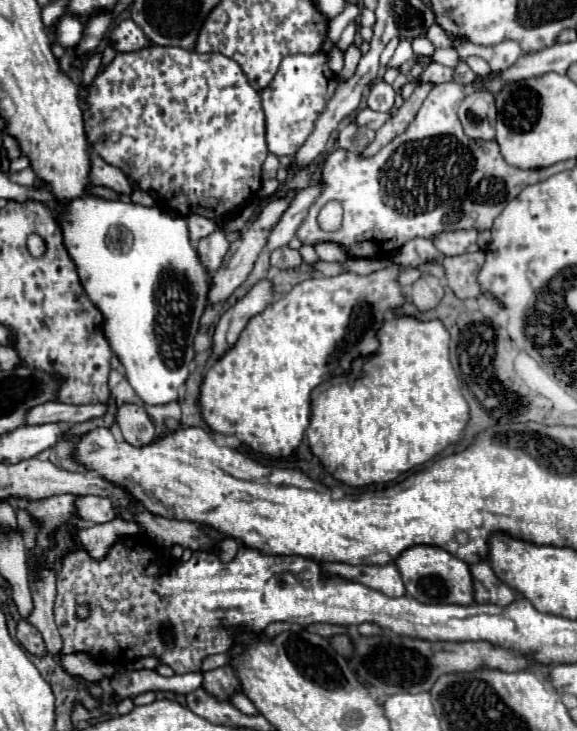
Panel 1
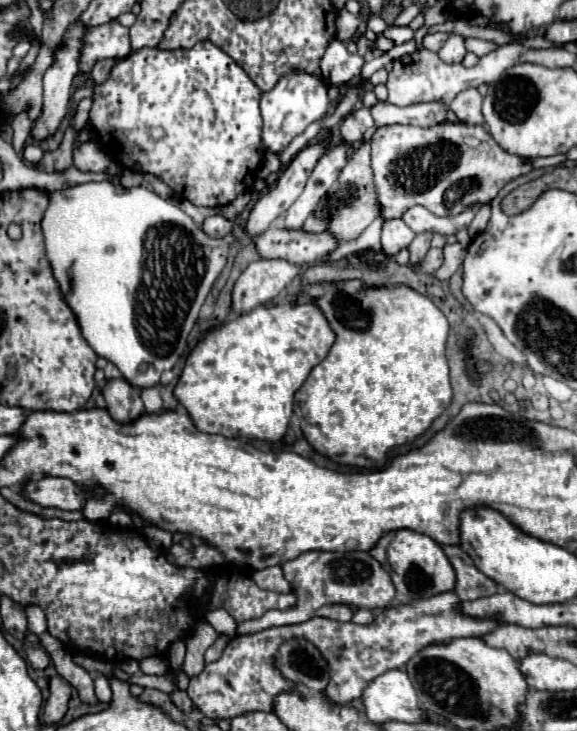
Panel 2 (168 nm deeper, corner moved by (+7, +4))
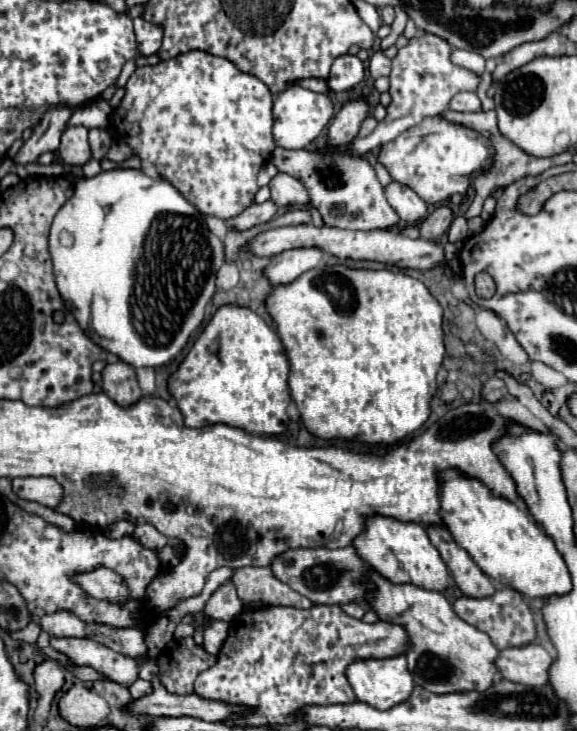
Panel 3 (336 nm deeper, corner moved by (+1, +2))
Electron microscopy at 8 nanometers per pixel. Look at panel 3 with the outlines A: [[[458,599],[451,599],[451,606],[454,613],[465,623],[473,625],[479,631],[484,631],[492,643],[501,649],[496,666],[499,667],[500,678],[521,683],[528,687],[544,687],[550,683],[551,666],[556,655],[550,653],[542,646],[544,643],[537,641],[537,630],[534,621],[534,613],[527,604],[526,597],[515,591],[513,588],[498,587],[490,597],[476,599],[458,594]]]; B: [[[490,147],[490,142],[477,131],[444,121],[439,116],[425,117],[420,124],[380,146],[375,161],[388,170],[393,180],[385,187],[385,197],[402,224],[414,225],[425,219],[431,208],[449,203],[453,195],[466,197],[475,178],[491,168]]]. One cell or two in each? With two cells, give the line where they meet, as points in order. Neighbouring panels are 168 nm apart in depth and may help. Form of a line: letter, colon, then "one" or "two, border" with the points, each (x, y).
A: two, border (536, 641), (521, 646), (506, 647), (501, 650)
B: two, border (393, 181), (396, 180), (401, 184), (409, 186), (431, 207)

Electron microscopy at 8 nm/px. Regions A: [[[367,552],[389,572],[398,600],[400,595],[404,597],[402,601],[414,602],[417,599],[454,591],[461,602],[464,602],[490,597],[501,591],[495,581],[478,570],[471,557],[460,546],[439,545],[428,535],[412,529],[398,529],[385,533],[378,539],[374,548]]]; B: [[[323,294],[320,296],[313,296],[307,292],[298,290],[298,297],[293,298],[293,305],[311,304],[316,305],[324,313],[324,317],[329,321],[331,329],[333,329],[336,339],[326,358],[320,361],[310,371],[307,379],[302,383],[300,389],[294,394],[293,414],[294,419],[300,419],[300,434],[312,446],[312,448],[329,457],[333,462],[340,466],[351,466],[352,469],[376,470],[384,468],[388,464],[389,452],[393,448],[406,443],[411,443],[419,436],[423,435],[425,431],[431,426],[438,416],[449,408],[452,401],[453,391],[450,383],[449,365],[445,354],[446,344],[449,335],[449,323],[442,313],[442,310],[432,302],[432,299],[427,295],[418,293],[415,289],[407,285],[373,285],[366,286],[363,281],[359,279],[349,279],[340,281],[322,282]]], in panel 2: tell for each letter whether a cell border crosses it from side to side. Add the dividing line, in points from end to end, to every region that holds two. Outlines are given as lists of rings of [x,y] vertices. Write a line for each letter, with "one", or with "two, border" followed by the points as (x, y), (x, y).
A: two, border (441, 545), (443, 553), (455, 573), (453, 590)
B: one

